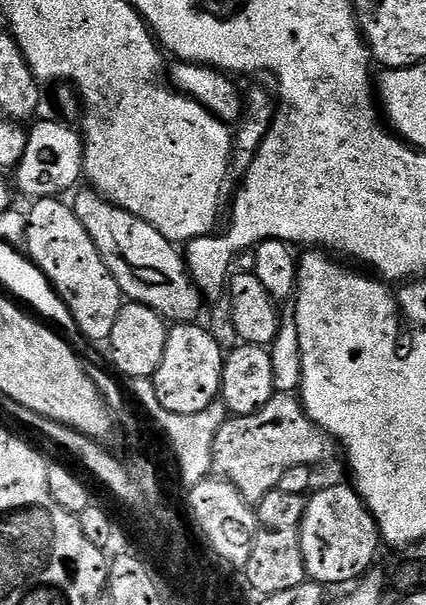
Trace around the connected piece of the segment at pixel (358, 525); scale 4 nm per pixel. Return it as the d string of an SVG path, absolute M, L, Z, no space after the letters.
M349 483L334 484L331 488L322 488L316 492L306 501L300 526L300 550L304 554L307 577L323 586L349 585L375 567L377 560L374 559L380 549L378 524Z

